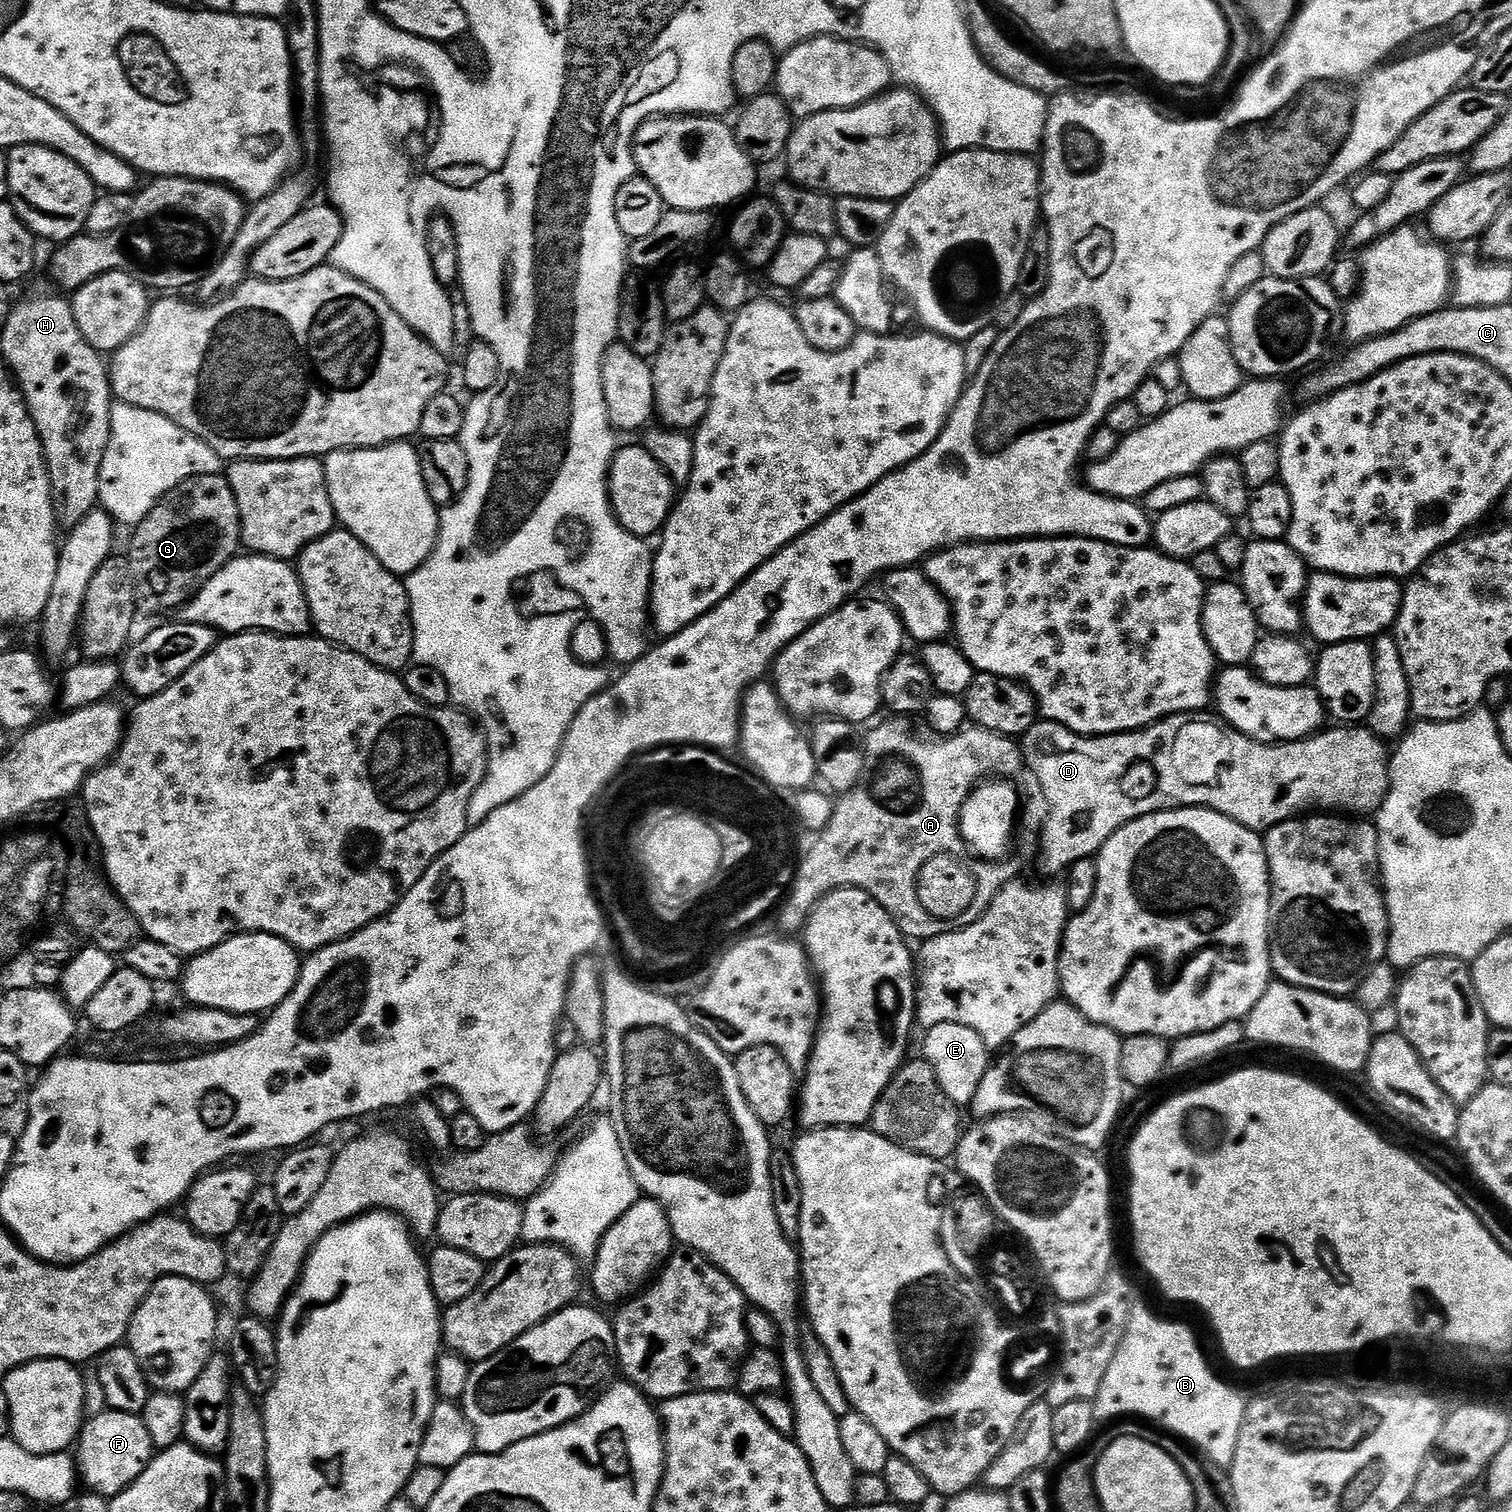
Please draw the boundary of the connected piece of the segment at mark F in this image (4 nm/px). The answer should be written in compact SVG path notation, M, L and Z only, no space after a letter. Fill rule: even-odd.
M105 1410L91 1417L80 1430L74 1448L74 1459L79 1479L89 1493L111 1498L125 1492L146 1470L152 1460L152 1439L143 1419L135 1412Z

